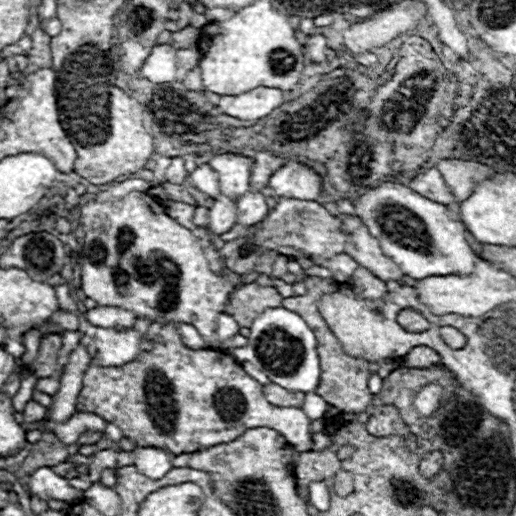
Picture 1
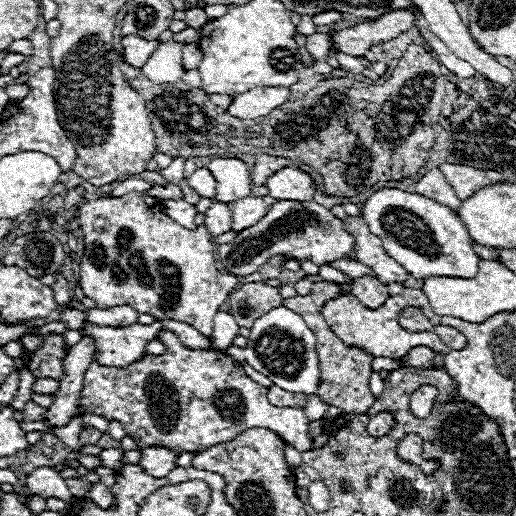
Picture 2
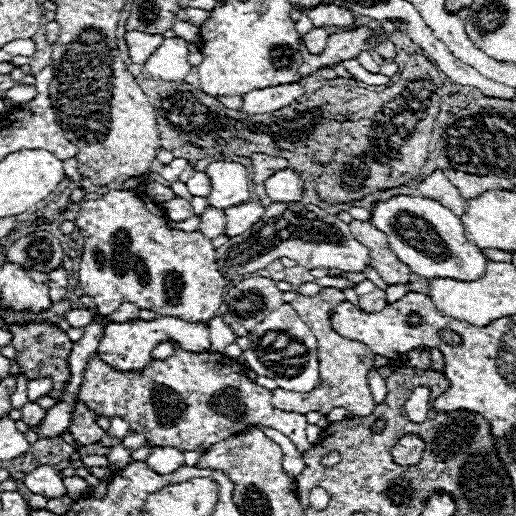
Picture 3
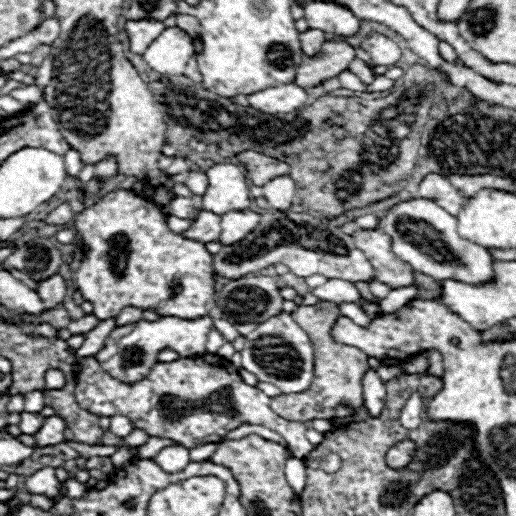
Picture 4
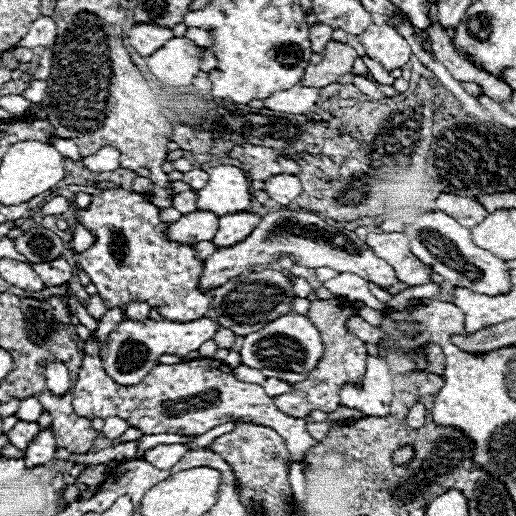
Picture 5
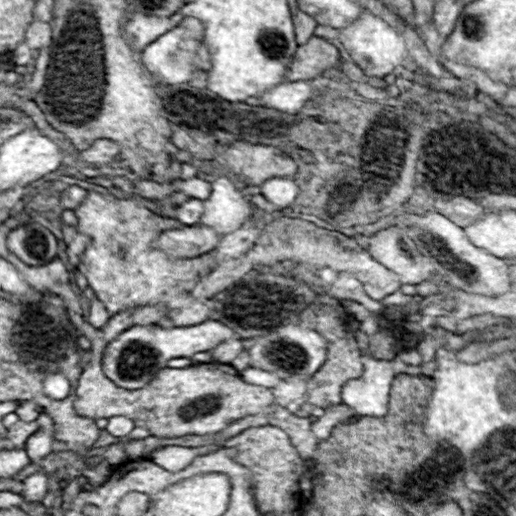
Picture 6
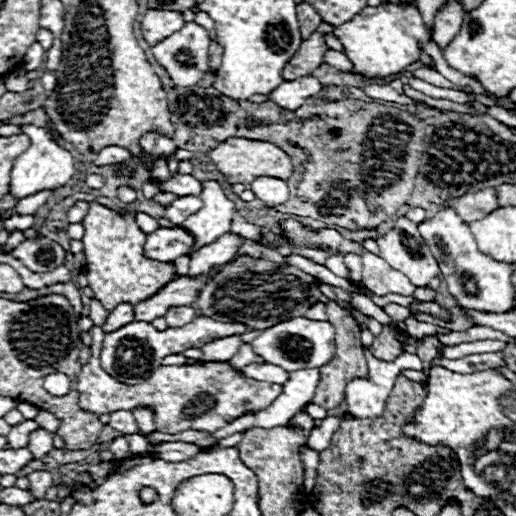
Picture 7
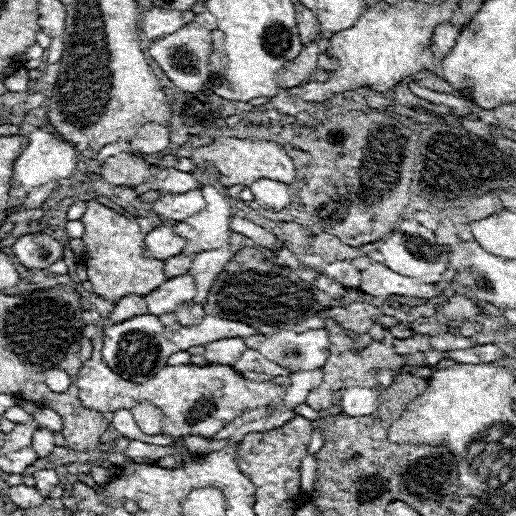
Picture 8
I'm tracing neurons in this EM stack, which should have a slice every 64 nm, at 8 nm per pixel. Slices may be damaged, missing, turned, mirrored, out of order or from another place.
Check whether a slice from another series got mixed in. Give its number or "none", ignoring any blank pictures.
none

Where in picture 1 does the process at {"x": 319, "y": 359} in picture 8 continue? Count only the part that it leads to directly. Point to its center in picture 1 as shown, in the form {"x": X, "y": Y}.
{"x": 281, "y": 344}

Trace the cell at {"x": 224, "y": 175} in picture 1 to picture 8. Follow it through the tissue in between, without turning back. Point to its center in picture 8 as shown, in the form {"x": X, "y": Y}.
{"x": 210, "y": 231}

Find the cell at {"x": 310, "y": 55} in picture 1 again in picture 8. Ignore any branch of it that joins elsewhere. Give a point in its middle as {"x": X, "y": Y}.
{"x": 307, "y": 23}

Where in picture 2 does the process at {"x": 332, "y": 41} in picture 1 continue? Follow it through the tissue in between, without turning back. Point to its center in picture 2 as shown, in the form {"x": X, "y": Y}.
{"x": 349, "y": 63}

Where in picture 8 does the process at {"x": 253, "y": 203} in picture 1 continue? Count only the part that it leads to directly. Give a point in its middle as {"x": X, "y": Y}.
{"x": 205, "y": 268}

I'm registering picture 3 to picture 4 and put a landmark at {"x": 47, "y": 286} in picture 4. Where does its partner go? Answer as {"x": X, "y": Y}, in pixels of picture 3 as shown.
{"x": 49, "y": 275}

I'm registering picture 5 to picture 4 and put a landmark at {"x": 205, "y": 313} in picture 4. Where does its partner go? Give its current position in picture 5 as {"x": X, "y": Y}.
{"x": 202, "y": 317}

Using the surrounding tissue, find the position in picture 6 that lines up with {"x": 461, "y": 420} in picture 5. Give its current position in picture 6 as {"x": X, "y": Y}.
{"x": 456, "y": 427}

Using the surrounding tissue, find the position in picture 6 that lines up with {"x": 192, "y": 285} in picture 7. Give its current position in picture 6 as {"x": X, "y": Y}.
{"x": 203, "y": 288}

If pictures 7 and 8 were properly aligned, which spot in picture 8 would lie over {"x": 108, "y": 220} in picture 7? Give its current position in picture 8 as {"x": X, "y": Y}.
{"x": 108, "y": 217}

